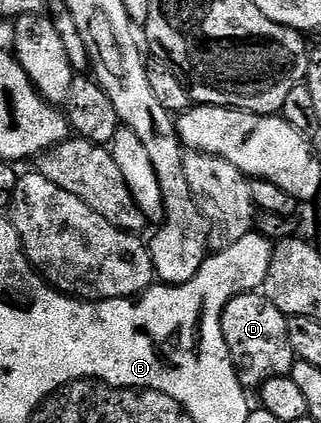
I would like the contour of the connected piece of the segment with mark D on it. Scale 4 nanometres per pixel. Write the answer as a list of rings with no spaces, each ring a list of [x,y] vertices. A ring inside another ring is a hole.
[[[262,292],[238,294],[222,313],[224,340],[230,349],[234,367],[243,387],[260,388],[273,378],[285,378],[296,361],[288,340],[288,318]]]

